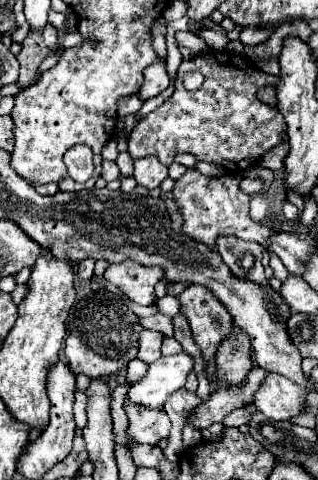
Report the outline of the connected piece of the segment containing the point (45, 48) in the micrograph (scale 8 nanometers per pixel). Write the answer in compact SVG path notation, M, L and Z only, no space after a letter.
M47 23L47 27L43 27L41 31L29 31L27 39L23 41L21 53L17 55L17 61L21 65L17 85L21 89L33 85L43 59L53 55L55 47L57 47L57 29L51 23Z

